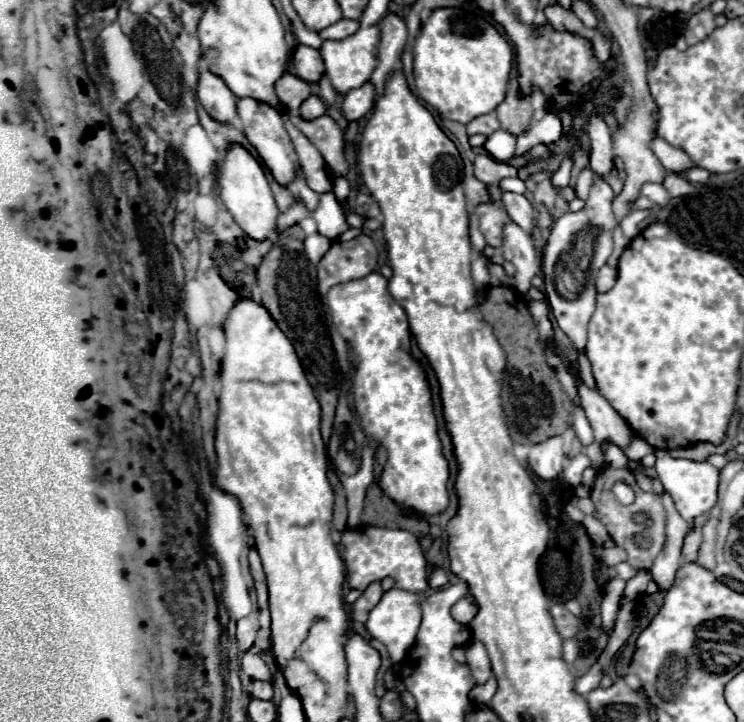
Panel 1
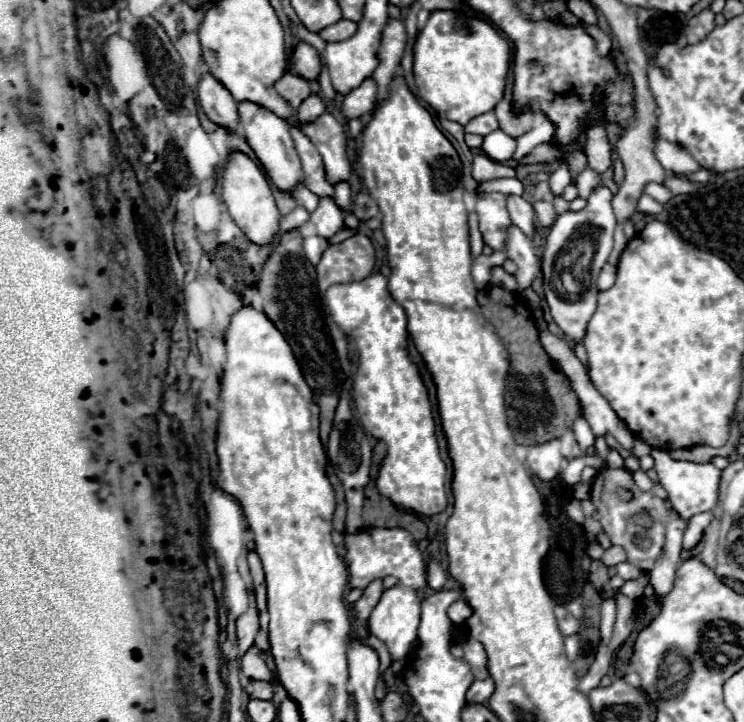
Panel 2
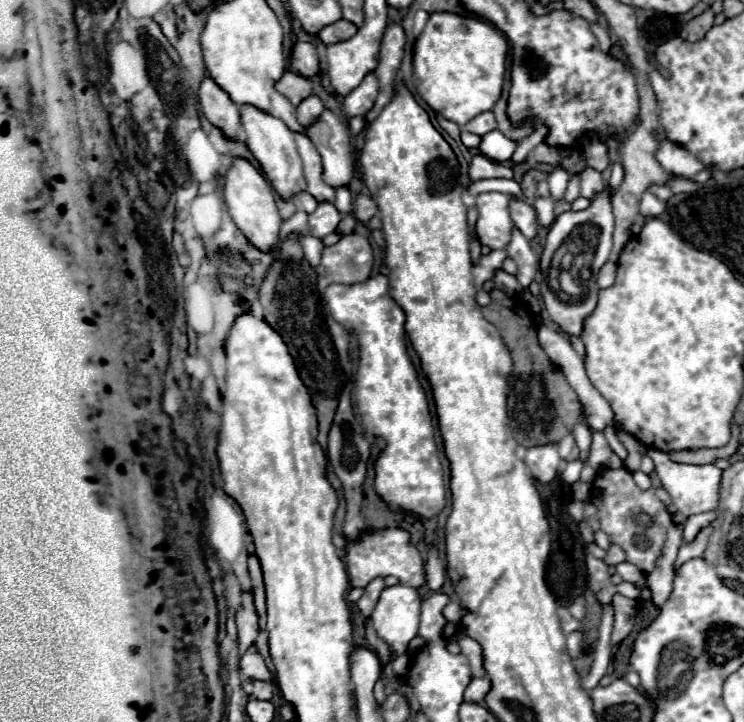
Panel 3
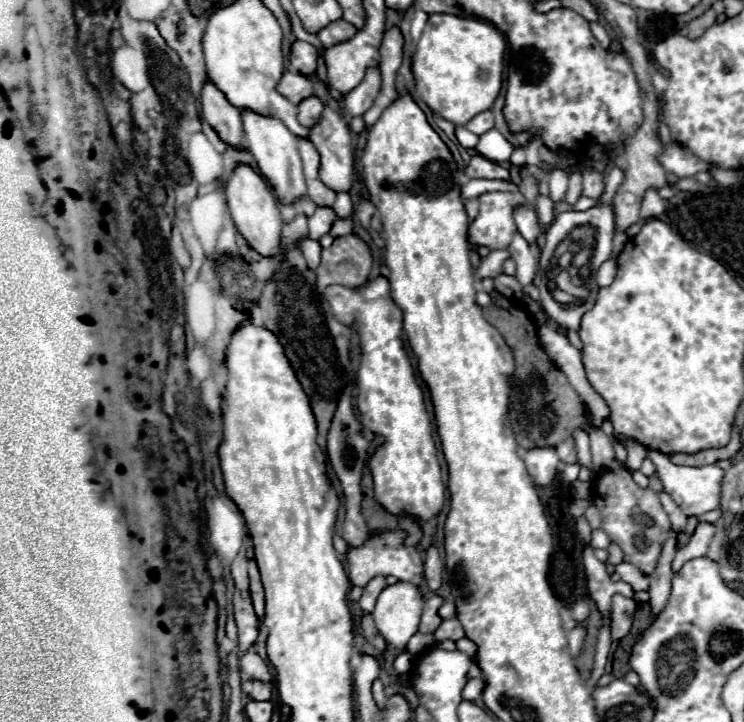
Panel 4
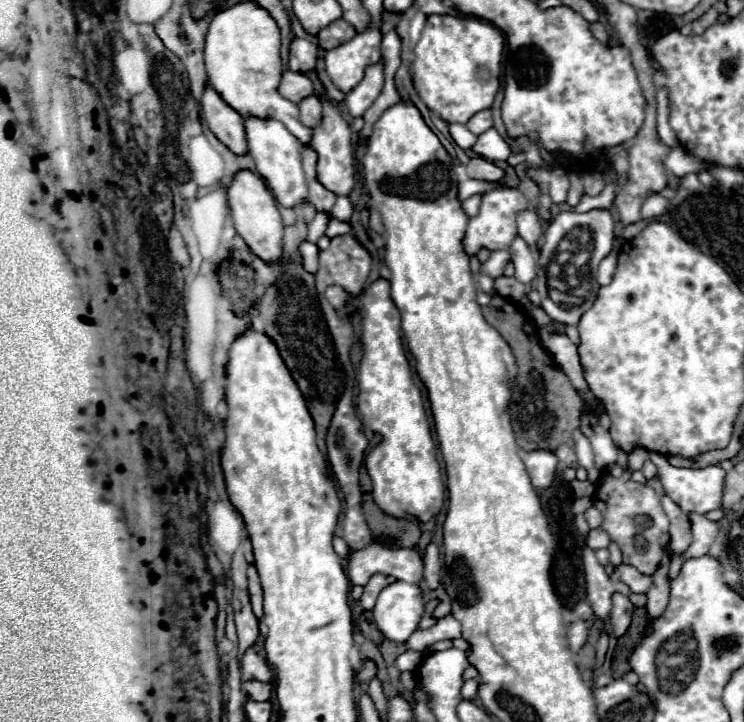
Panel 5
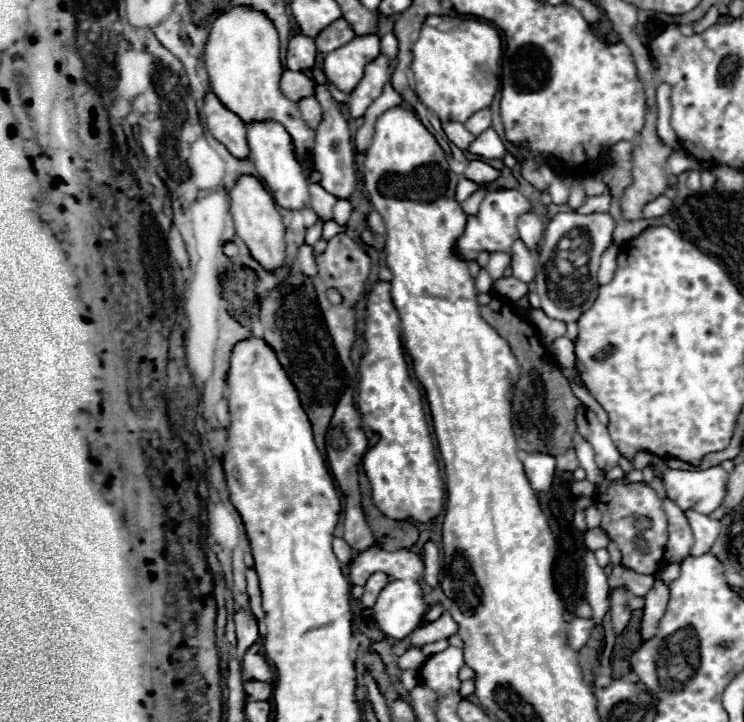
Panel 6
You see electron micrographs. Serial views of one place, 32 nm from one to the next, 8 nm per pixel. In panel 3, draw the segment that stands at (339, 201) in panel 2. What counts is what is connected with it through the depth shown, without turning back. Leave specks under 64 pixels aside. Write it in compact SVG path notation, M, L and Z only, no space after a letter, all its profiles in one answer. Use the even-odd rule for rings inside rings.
M338 188L338 190L336 190L334 206L336 206L336 210L338 210L342 216L352 212L352 196L350 196L348 188Z

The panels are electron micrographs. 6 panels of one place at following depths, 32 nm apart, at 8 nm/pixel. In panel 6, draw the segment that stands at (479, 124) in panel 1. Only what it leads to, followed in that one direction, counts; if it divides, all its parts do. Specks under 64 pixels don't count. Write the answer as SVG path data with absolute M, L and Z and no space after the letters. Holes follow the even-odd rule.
M484 108L484 110L478 110L476 114L472 114L466 122L464 122L464 126L466 126L466 130L468 132L472 132L474 136L478 136L478 134L482 134L486 128L490 128L490 110L488 108Z

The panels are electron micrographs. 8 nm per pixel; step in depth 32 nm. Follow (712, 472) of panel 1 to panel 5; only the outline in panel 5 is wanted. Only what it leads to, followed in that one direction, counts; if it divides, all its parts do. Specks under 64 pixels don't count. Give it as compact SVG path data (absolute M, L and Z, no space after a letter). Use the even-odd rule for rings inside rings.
M652 452L650 460L658 468L658 476L662 480L662 486L666 494L686 512L698 512L698 514L708 514L710 510L720 508L722 502L722 492L724 492L724 478L726 472L720 466L708 466L708 468L674 468L668 464L666 456Z

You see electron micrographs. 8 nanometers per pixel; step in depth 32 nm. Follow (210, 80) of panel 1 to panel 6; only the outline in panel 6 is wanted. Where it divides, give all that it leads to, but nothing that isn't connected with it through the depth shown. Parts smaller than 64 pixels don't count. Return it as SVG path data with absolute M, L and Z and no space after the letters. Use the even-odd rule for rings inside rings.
M208 92L204 98L204 116L212 136L224 144L232 156L246 160L250 154L246 142L246 126L234 112L228 112L228 108L224 108L212 92Z

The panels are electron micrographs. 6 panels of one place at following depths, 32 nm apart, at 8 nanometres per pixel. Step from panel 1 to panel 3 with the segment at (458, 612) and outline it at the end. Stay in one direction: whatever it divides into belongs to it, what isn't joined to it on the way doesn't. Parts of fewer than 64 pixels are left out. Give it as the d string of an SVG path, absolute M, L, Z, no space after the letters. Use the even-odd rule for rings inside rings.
M452 600L452 602L446 604L446 608L442 610L442 614L444 614L444 618L450 620L450 622L460 622L460 616L464 614L464 610L460 608L460 604L456 604L456 602Z

